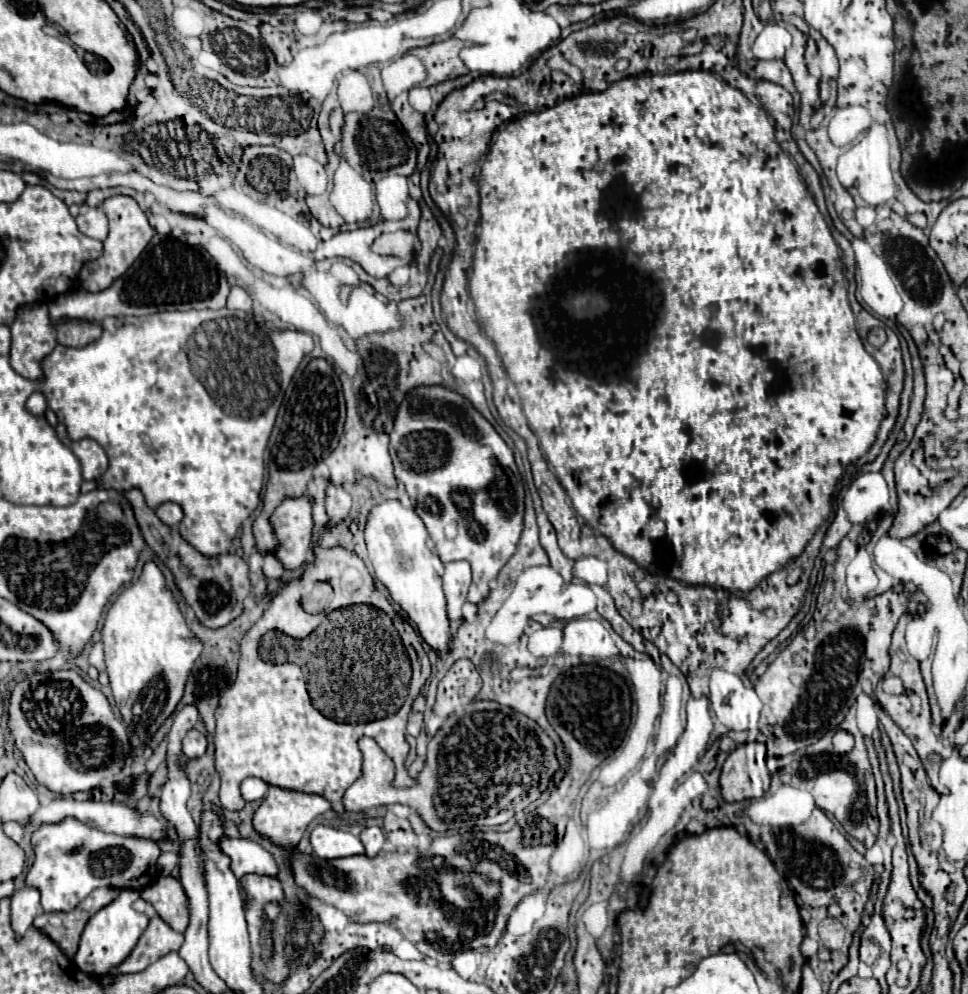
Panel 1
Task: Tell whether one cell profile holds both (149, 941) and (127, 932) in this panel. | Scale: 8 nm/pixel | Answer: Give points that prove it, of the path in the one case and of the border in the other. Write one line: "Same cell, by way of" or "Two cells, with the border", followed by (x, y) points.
Two cells, with the border (113, 972), (115, 965), (121, 964), (138, 943), (140, 936), (148, 927), (150, 916)

